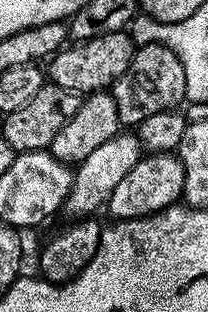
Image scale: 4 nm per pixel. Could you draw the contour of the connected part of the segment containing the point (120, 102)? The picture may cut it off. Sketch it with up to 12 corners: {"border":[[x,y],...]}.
{"border":[[137,46],[111,93],[122,127],[186,101],[183,64]]}

